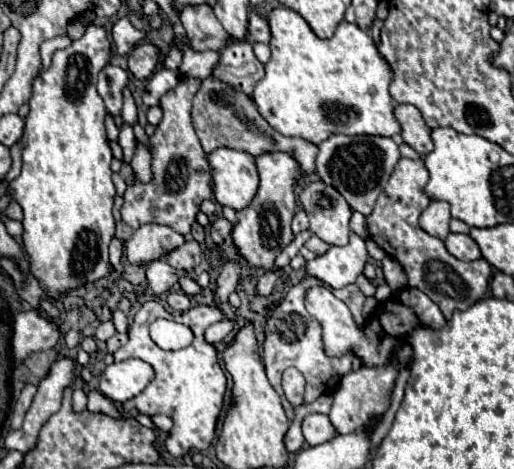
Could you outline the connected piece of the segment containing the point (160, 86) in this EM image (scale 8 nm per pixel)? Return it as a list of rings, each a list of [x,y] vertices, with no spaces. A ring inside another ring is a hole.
[[[159,68],[153,78],[147,82],[147,88],[143,92],[143,102],[147,106],[157,106],[161,96],[165,92],[169,92],[171,88],[175,88],[179,84],[179,72],[177,70],[169,70],[169,68]]]

